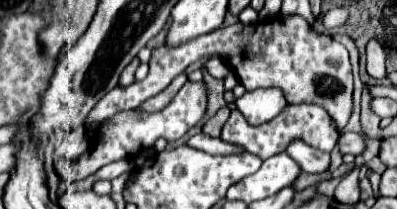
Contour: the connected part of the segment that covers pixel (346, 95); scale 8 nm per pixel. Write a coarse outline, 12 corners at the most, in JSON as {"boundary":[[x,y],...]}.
{"boundary":[[300,16],[218,28],[152,52],[94,122],[134,110],[202,56],[246,90],[280,88],[342,130],[352,114],[348,50]]}

